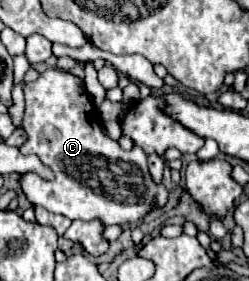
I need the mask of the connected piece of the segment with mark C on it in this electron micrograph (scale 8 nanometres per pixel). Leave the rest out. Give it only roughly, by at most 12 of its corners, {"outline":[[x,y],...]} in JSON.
{"outline":[[26,84],[20,176],[34,206],[104,226],[166,206],[146,152],[102,132],[84,88]]}

